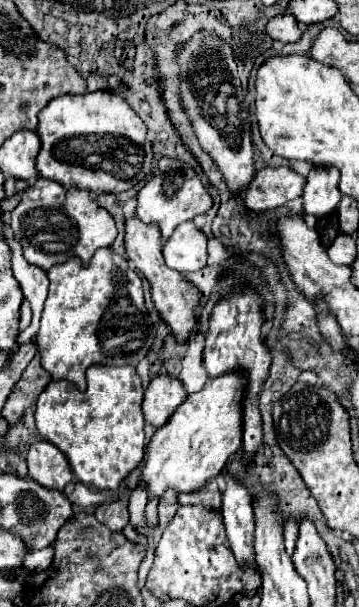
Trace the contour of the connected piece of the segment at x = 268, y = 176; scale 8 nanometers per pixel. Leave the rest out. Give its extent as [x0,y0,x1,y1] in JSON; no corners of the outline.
[244,166,306,210]

